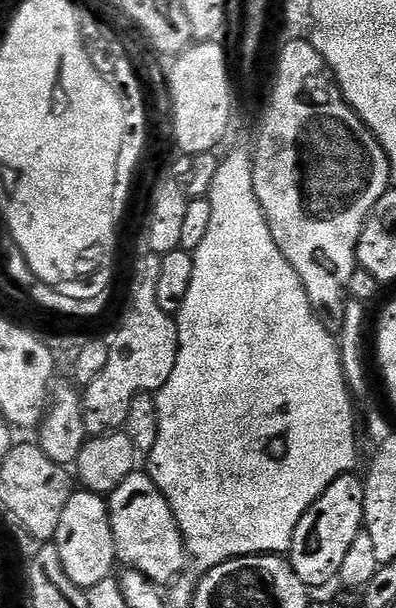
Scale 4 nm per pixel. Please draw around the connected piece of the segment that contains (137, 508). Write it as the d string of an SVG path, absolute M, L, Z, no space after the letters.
M134 472L118 484L111 494L107 495L108 511L110 512L110 528L114 532L114 548L116 557L125 567L136 569L160 588L166 587L167 582L172 582L184 570L184 565L189 565L188 549L184 547L184 537L178 528L178 520L174 516L172 506L162 496L158 484L146 472Z

